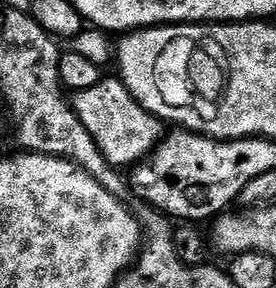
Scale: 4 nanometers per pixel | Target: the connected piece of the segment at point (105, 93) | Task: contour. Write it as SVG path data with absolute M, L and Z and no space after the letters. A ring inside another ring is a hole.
M103 78L95 86L76 93L71 105L77 117L87 126L91 138L99 146L106 160L114 166L142 163L144 156L148 157L162 143L162 121L152 116L138 100L127 90L127 86L119 78Z

